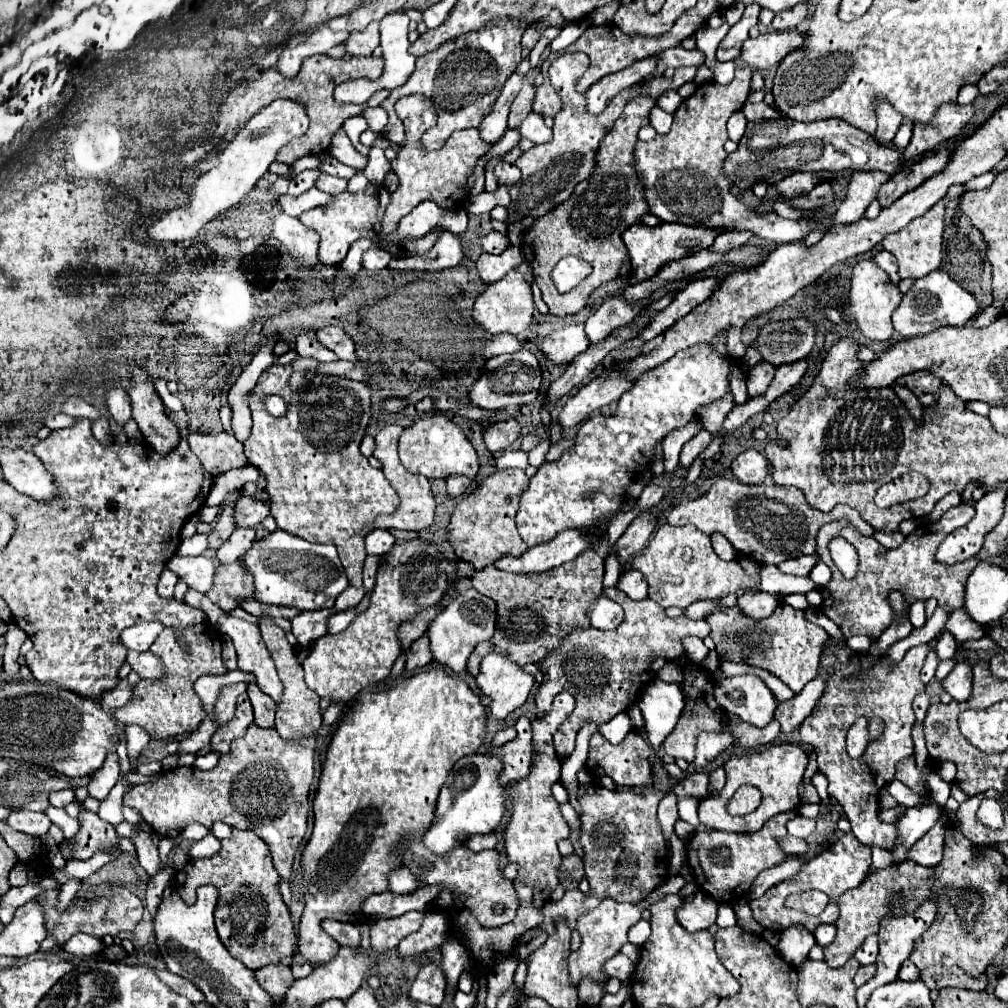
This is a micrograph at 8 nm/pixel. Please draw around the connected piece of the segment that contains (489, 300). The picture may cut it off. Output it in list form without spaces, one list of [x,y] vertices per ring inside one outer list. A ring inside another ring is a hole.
[[[510,271],[504,279],[488,285],[476,299],[474,303],[474,311],[472,317],[474,321],[490,335],[498,335],[498,333],[512,333],[518,335],[520,331],[524,331],[534,315],[534,301],[532,301],[532,289],[530,285],[524,281],[520,271]]]

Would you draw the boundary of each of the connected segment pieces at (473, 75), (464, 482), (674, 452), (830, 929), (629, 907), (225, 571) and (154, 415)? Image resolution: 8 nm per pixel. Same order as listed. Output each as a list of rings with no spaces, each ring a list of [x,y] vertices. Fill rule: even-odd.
[[[500,17],[500,21],[490,21],[488,25],[484,25],[484,29],[476,29],[472,33],[450,39],[436,51],[418,57],[412,77],[382,101],[382,107],[388,113],[384,137],[394,145],[400,145],[404,141],[404,125],[394,111],[394,103],[400,97],[412,93],[426,95],[438,113],[438,125],[428,129],[422,137],[422,145],[426,149],[444,147],[446,139],[454,131],[480,127],[480,121],[492,111],[492,105],[500,95],[504,81],[514,73],[514,69],[522,61],[520,39],[524,29],[526,25],[520,25],[520,21],[512,21],[512,17]]]
[[[452,475],[446,478],[446,489],[450,497],[460,497],[464,495],[470,487],[472,481],[469,478],[462,475]]]
[[[694,419],[690,421],[686,427],[678,429],[678,431],[670,431],[664,441],[662,441],[662,447],[664,447],[664,471],[666,473],[672,473],[676,471],[678,467],[678,455],[680,455],[680,449],[686,441],[690,441],[698,431],[702,429],[700,421]]]
[[[820,925],[820,927],[816,927],[814,937],[816,937],[816,943],[818,943],[820,947],[826,947],[826,945],[830,945],[830,943],[834,941],[834,937],[836,937],[836,927],[834,927],[834,925]]]
[[[604,899],[596,909],[588,911],[586,915],[582,915],[578,919],[576,929],[582,937],[582,945],[580,945],[580,951],[570,953],[570,959],[568,959],[570,977],[572,977],[574,985],[578,985],[578,981],[582,977],[592,977],[604,987],[604,983],[606,983],[606,975],[602,973],[604,961],[614,957],[620,951],[620,947],[624,943],[628,943],[628,929],[640,921],[642,911],[646,907],[647,905],[643,901],[632,905],[632,903],[618,903],[618,901],[612,901],[612,899]]]
[[[240,561],[216,567],[216,585],[206,593],[220,607],[236,607],[240,599],[252,597],[252,577],[244,571]],[[234,593],[234,599],[232,599]]]
[[[128,361],[128,365],[134,381],[134,387],[128,391],[132,403],[132,419],[138,423],[148,445],[152,445],[158,453],[170,453],[178,445],[180,433],[176,425],[166,417],[162,399],[158,397],[146,371],[136,367],[134,361]]]

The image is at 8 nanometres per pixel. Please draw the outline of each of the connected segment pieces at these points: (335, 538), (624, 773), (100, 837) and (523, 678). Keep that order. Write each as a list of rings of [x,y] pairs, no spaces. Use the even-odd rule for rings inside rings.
[[[298,355],[290,365],[272,365],[260,375],[256,387],[250,391],[250,411],[254,427],[252,435],[244,443],[244,451],[248,463],[256,465],[266,477],[270,513],[276,519],[278,527],[310,543],[334,543],[338,547],[338,555],[342,559],[350,585],[360,587],[362,565],[368,555],[364,547],[364,537],[374,529],[372,521],[378,515],[396,513],[398,497],[384,473],[370,467],[368,459],[360,453],[360,443],[370,421],[370,387],[346,377],[324,377],[320,373],[310,375],[316,365],[320,365],[316,359]],[[270,395],[280,395],[286,401],[286,415],[274,417],[266,411],[264,399]]]
[[[630,731],[624,737],[624,741],[620,741],[618,745],[612,745],[600,733],[594,733],[590,739],[590,753],[588,753],[586,769],[608,775],[620,787],[644,789],[644,787],[652,785],[652,767],[650,767],[648,757],[650,757],[650,747],[648,747],[646,739],[640,737],[636,731]]]
[[[80,805],[80,829],[76,837],[68,839],[66,845],[72,847],[74,859],[90,859],[94,851],[116,851],[118,849],[118,835],[114,825],[102,821],[96,813],[86,811]]]
[[[488,653],[482,659],[476,685],[482,695],[492,699],[490,713],[496,719],[506,719],[526,701],[534,679],[502,653]]]

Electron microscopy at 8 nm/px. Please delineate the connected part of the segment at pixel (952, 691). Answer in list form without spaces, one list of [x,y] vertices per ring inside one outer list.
[[[968,659],[958,661],[954,669],[940,681],[942,689],[956,701],[966,701],[972,693],[972,663]]]

